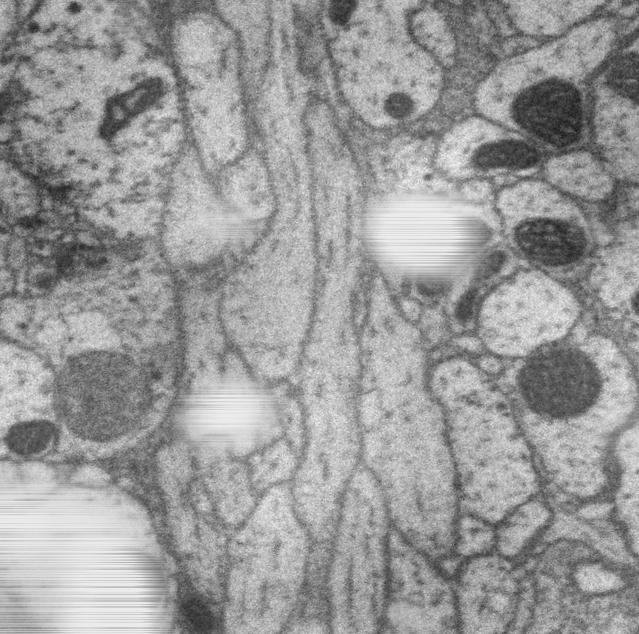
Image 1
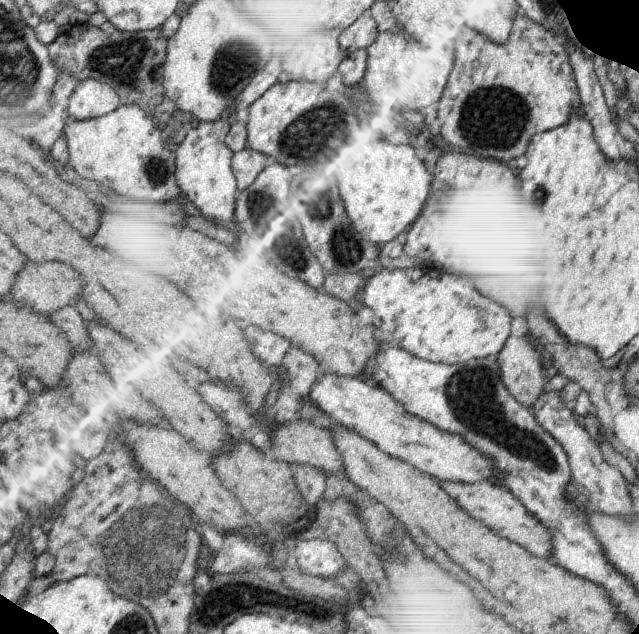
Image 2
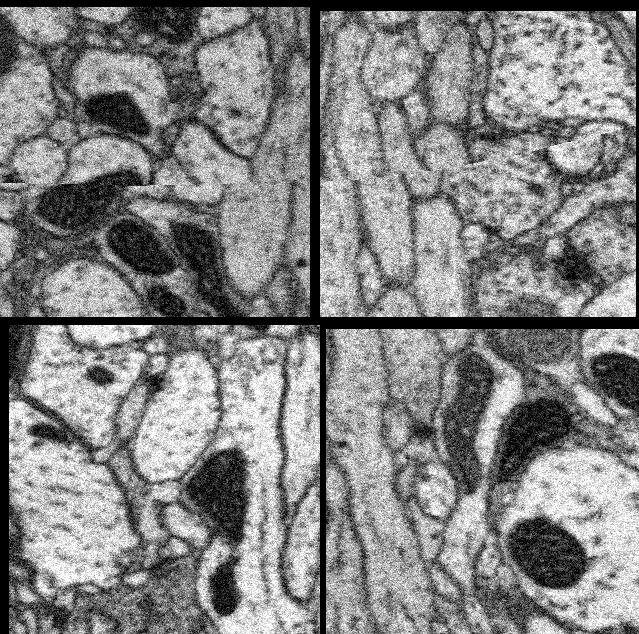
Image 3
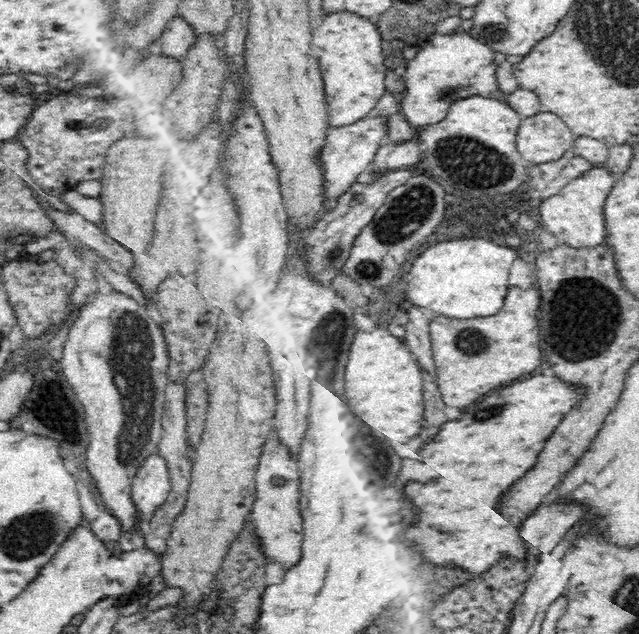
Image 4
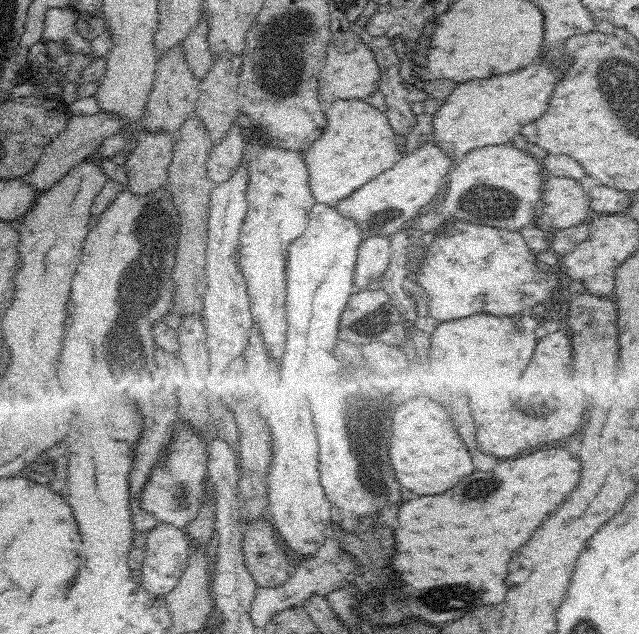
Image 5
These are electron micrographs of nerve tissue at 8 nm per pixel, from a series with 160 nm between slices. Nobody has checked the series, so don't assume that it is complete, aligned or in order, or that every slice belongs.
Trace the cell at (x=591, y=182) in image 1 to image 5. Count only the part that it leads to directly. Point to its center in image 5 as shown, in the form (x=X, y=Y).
(x=564, y=204)

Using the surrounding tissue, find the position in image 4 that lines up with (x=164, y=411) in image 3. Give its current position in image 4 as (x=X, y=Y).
(x=399, y=375)

